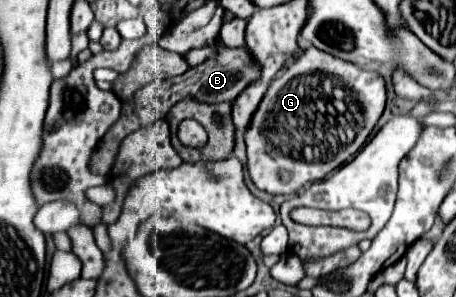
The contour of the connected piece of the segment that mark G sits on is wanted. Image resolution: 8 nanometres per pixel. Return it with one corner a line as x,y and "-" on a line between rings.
314,46
302,50
294,64
270,82
262,104
250,120
250,128
244,132
248,150
248,172
258,190
268,194
290,196
298,192
306,182
326,178
332,170
348,162
366,142
378,118
384,112
386,86
378,72
368,72
352,62
344,62

